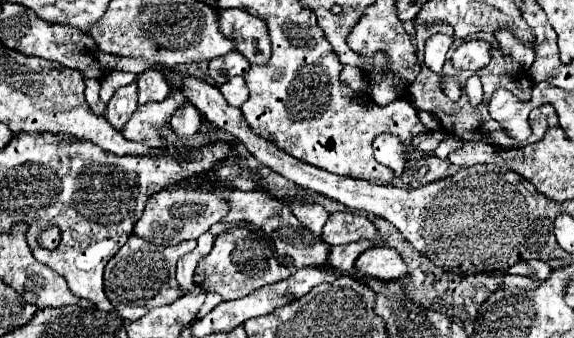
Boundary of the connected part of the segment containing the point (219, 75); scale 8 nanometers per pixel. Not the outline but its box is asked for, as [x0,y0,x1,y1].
[209,50,251,84]

